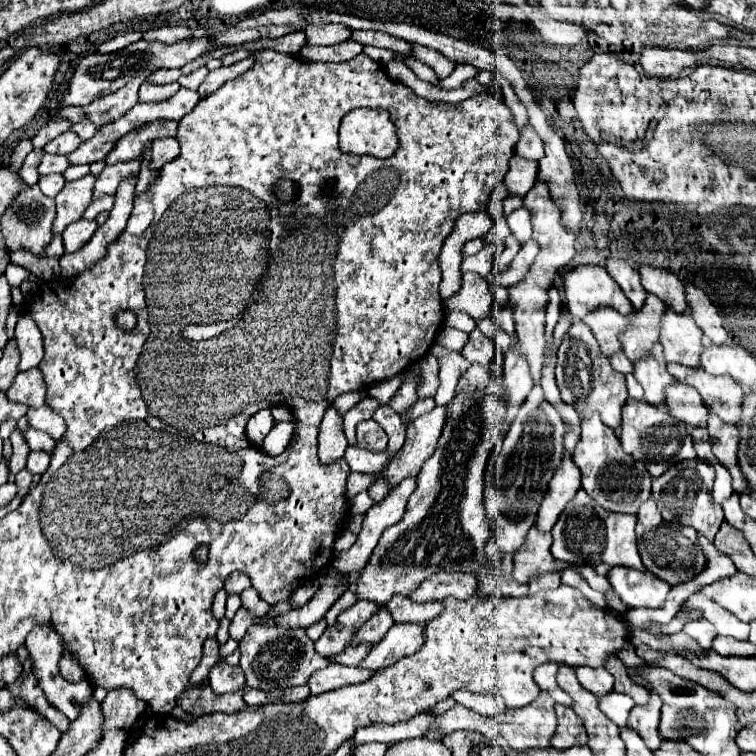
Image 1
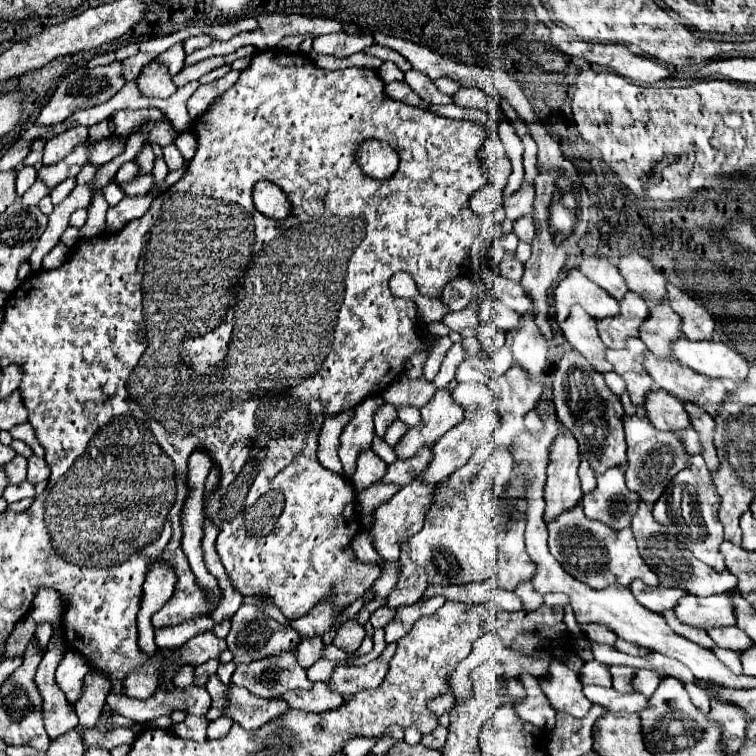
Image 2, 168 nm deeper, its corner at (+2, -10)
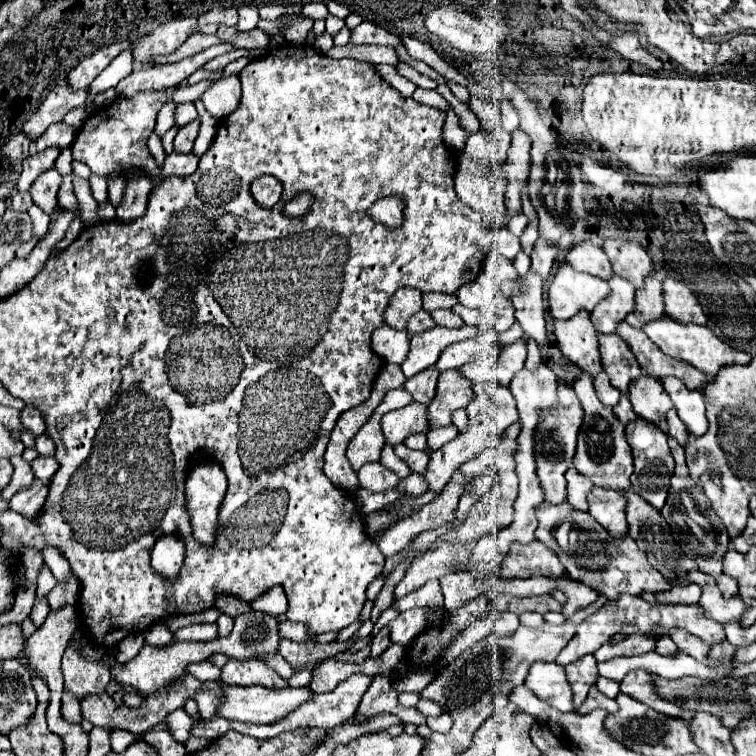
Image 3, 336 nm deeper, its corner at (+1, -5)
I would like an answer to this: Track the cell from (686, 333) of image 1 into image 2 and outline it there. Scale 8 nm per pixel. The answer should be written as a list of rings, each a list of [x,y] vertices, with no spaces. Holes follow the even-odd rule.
[[[669,304],[649,308],[647,320],[639,326],[639,338],[655,356],[671,356],[671,342],[681,338],[681,320]]]

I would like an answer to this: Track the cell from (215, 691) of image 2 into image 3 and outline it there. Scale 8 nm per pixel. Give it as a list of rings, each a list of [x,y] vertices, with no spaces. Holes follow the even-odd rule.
[[[176,709],[174,713],[170,713],[164,721],[166,721],[166,723],[168,723],[168,727],[172,729],[172,733],[174,733],[176,741],[180,741],[180,743],[186,743],[186,739],[190,737],[192,727],[202,723],[202,719],[200,719],[200,721],[196,721],[196,719],[192,719],[188,713],[182,713],[182,709]]]

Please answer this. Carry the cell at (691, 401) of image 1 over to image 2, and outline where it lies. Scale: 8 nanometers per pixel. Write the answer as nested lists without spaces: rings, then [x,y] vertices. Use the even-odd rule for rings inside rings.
[[[665,390],[649,392],[645,396],[643,408],[645,408],[645,416],[657,430],[683,430],[691,426],[687,412],[683,410],[683,404],[675,400],[673,394],[667,394]]]

